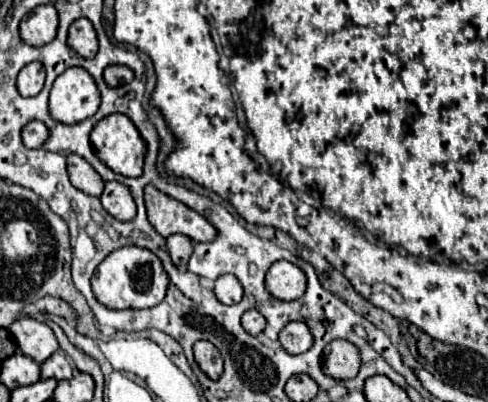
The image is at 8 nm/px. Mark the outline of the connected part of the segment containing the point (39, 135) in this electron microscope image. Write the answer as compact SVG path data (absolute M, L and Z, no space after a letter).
M31 121L23 127L21 137L25 137L25 147L29 149L39 149L45 145L45 141L49 139L49 129L43 121Z

